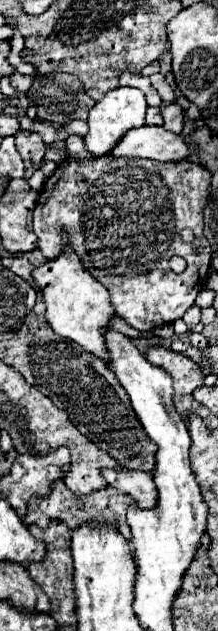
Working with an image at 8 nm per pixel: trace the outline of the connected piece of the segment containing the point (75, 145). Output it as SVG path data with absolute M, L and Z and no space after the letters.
M71 135L71 137L65 141L65 145L67 145L67 155L73 157L73 159L83 161L83 159L89 159L89 157L91 157L91 153L85 149L83 139L77 137L77 135Z

